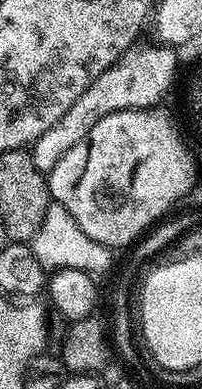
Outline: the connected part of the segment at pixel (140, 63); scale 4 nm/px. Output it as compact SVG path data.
M136 44L127 50L115 63L105 71L81 96L76 100L69 111L53 124L48 131L32 143L30 156L34 166L43 173L50 173L61 157L73 148L81 140L93 132L93 124L97 120L105 120L113 112L122 110L149 110L160 105L159 102L171 90L175 82L175 73L179 70L179 58L174 49L166 44L154 44L155 46L142 46Z

